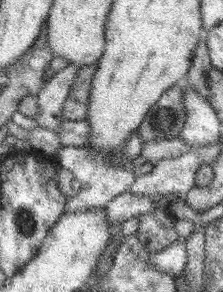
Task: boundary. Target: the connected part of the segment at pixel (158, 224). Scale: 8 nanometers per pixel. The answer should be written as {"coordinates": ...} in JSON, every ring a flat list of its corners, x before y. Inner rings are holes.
{"coordinates":[[155,208,136,218,138,218,138,229,133,234,151,254,163,250,174,240,182,239,174,231,175,218,166,209]]}

